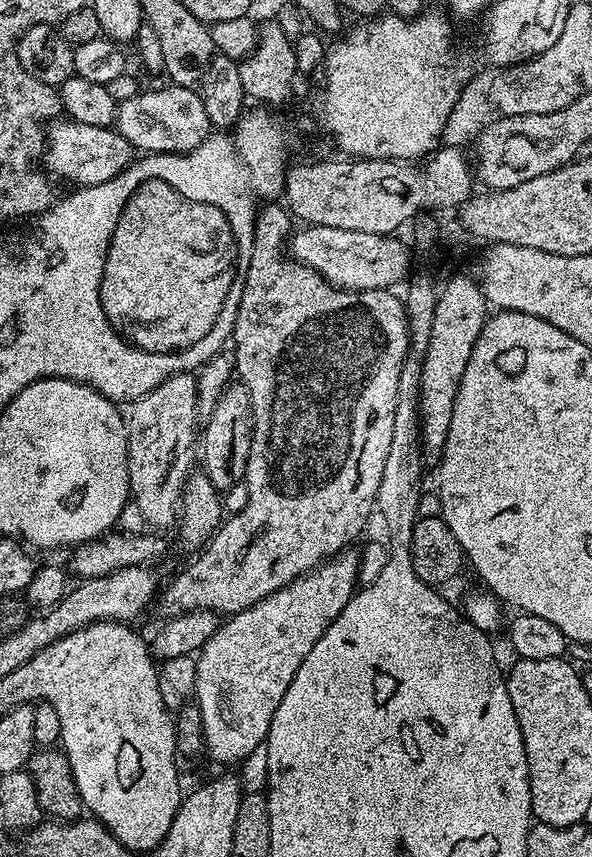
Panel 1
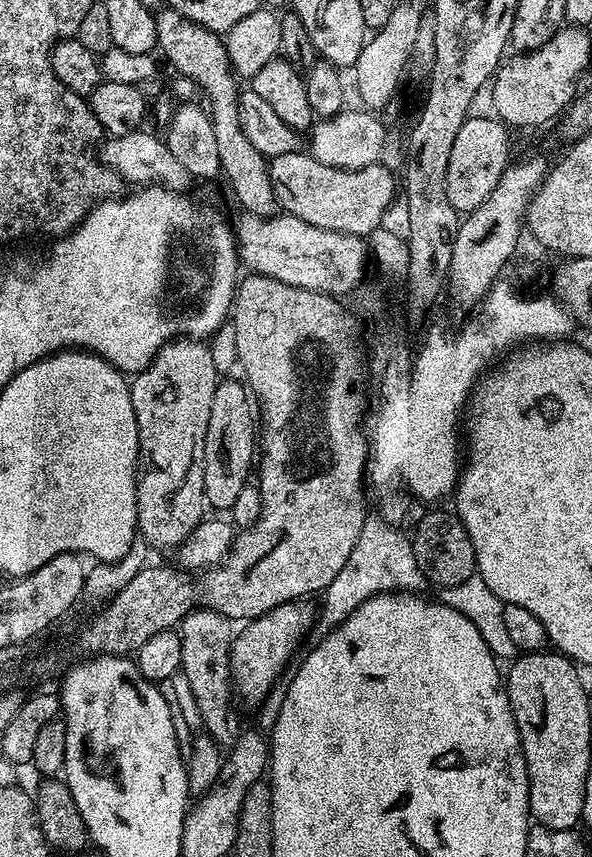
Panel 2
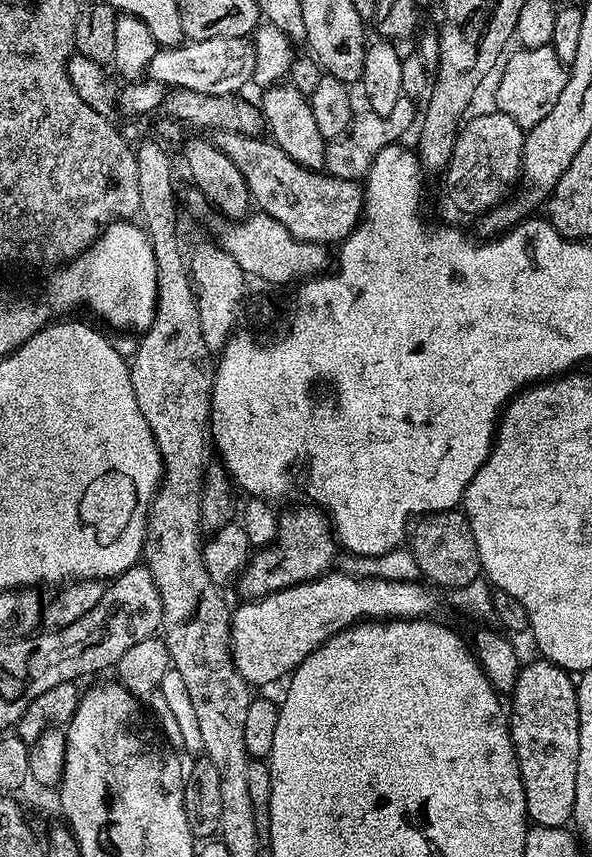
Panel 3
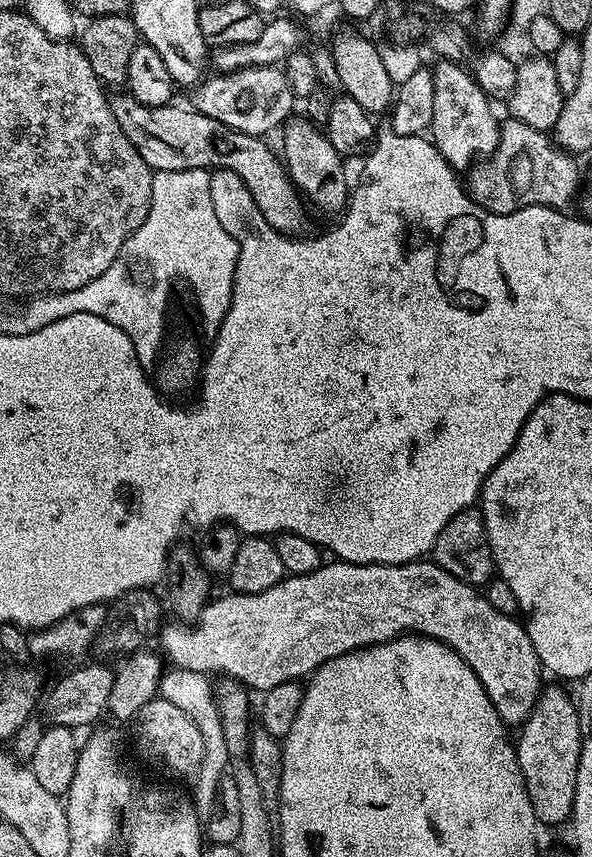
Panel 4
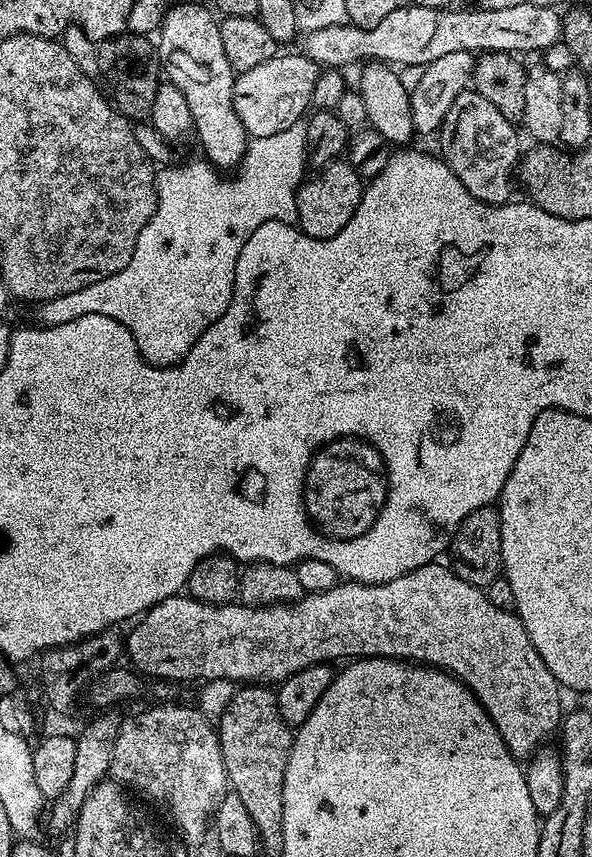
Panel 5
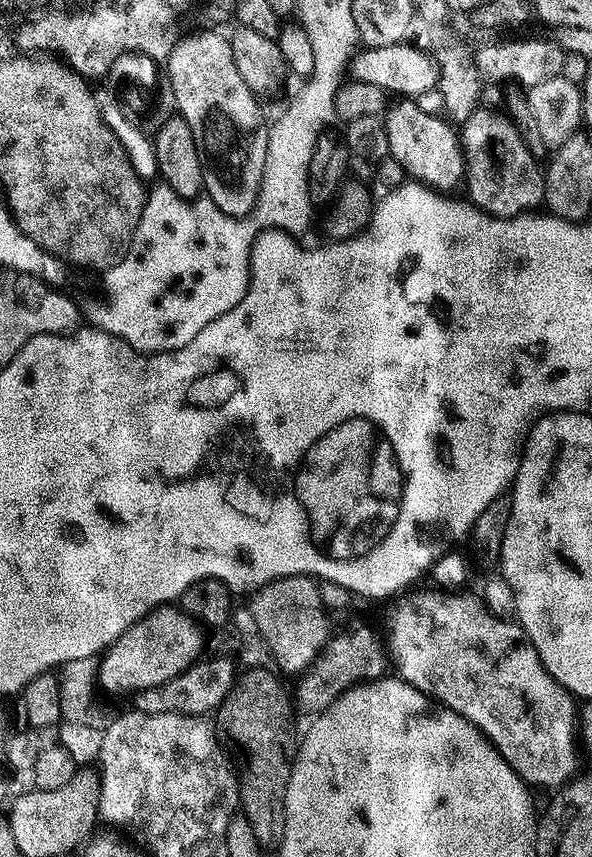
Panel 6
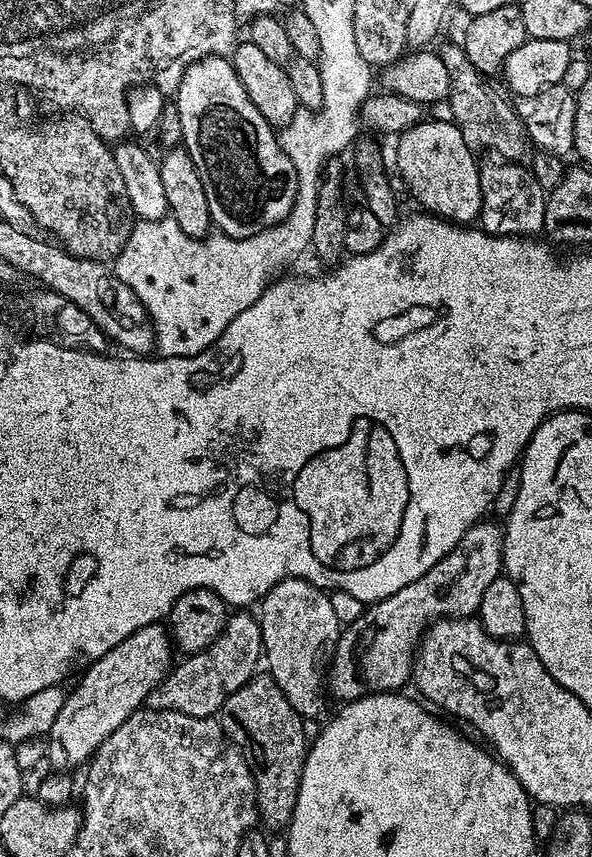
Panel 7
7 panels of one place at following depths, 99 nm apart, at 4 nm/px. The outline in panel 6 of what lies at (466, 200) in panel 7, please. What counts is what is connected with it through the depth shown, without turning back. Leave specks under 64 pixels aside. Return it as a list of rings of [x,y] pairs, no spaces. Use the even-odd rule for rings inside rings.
[[[400,98],[396,102],[392,105],[389,103],[382,116],[386,138],[389,139],[388,155],[404,167],[405,173],[413,181],[437,190],[456,190],[452,188],[461,187],[464,159],[457,129],[451,123],[443,124],[438,117],[423,112],[415,99]]]

